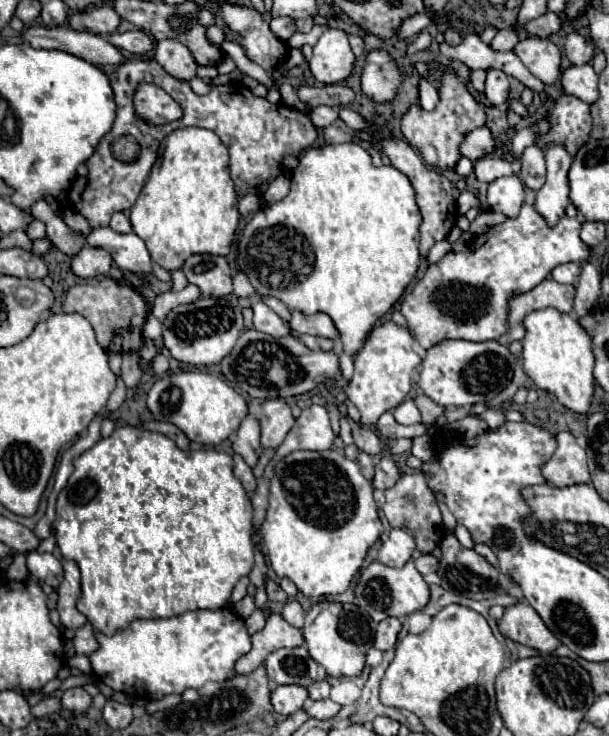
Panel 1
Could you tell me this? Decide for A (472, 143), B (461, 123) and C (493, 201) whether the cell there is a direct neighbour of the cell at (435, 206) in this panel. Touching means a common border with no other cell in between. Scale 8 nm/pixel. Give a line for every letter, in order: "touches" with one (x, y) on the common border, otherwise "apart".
A: apart
B: touches (420, 155)
C: apart

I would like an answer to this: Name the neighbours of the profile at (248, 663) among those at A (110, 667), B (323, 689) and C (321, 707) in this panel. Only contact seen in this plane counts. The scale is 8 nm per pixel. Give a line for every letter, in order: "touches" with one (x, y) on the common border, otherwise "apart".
A: touches (242, 655)
B: apart
C: apart

